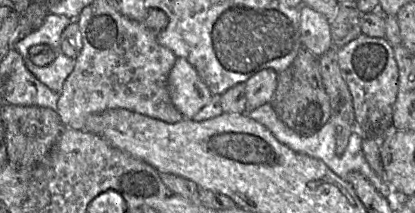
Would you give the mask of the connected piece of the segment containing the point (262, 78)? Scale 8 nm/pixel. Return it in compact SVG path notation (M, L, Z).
M264 69L251 78L245 84L246 113L270 103L277 86L278 73L273 69Z

